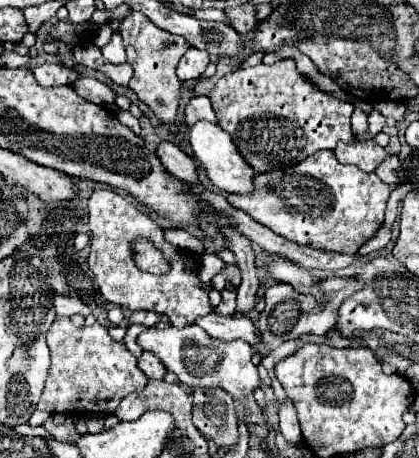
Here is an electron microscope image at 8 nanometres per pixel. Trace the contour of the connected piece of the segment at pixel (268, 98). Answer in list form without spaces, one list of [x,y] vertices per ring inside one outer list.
[[[282,59],[270,67],[256,65],[232,71],[216,83],[208,97],[220,127],[230,133],[240,155],[258,173],[298,165],[316,151],[334,151],[338,141],[354,141],[350,129],[354,105],[320,91],[298,73],[294,59]]]

